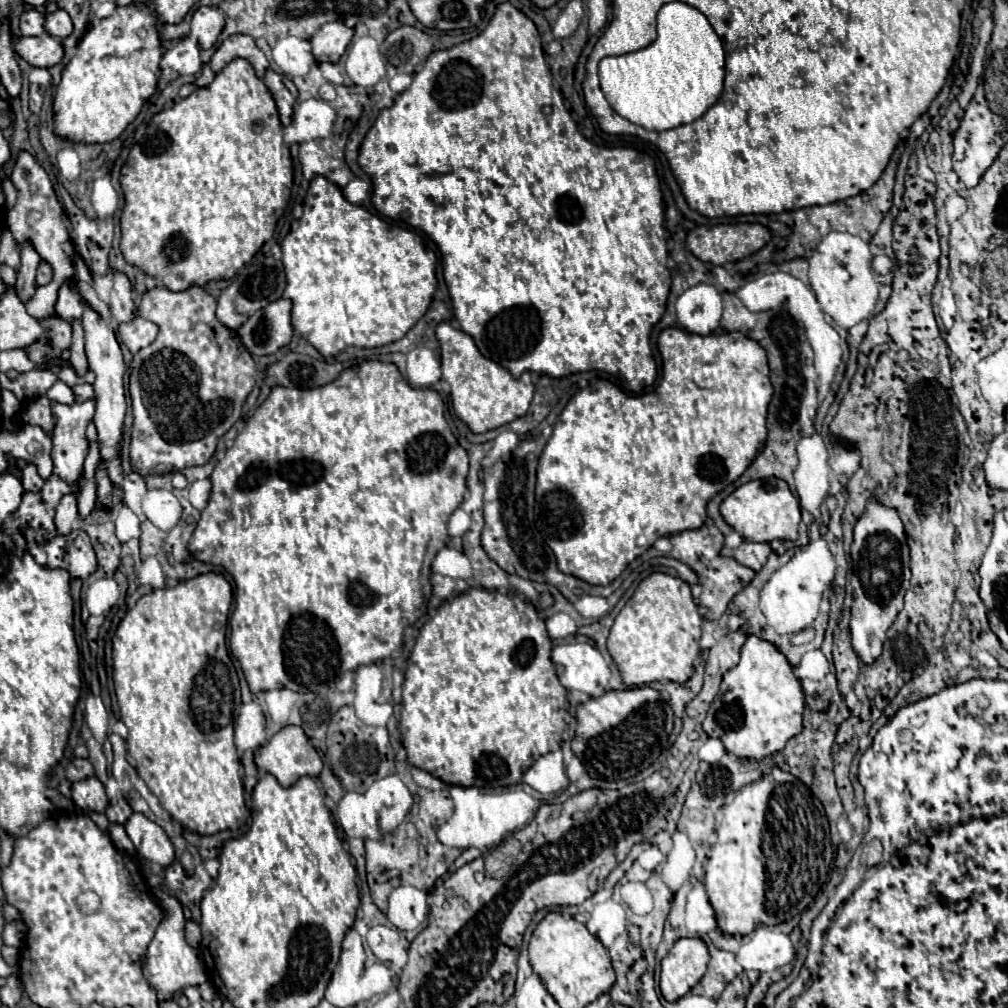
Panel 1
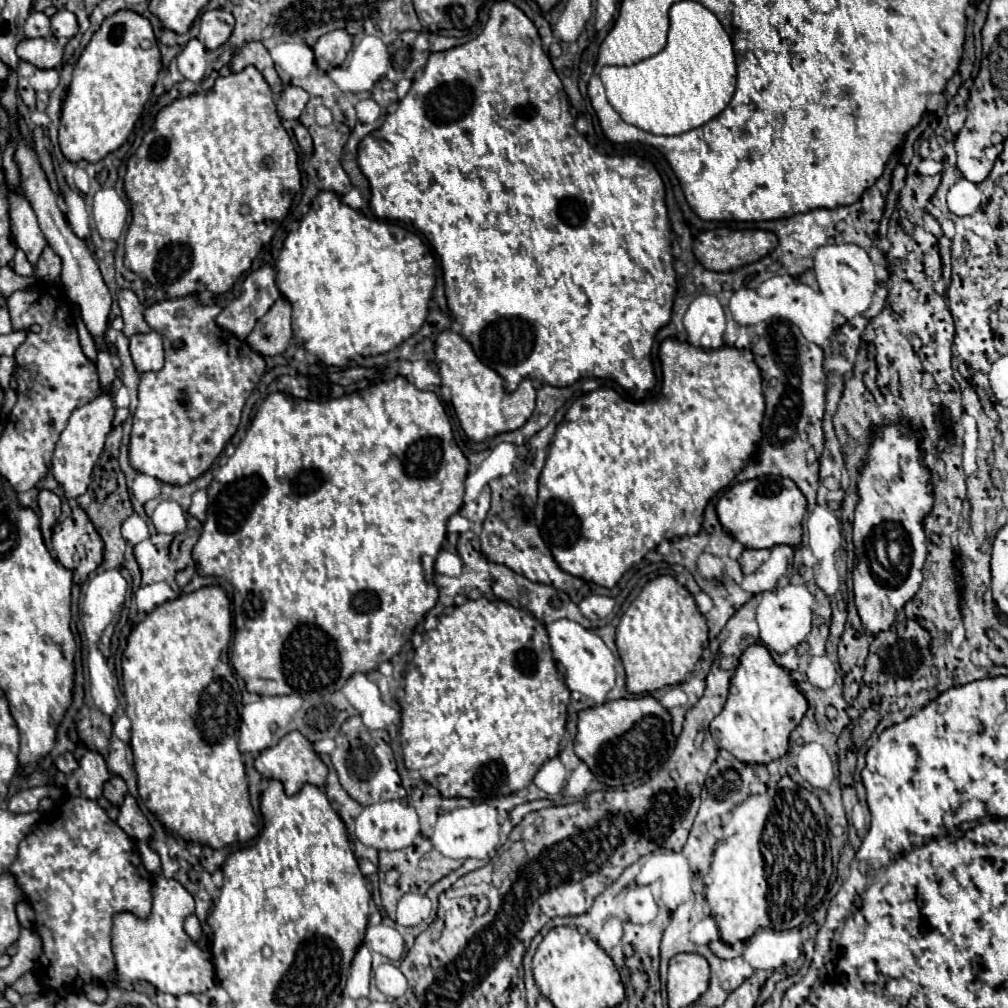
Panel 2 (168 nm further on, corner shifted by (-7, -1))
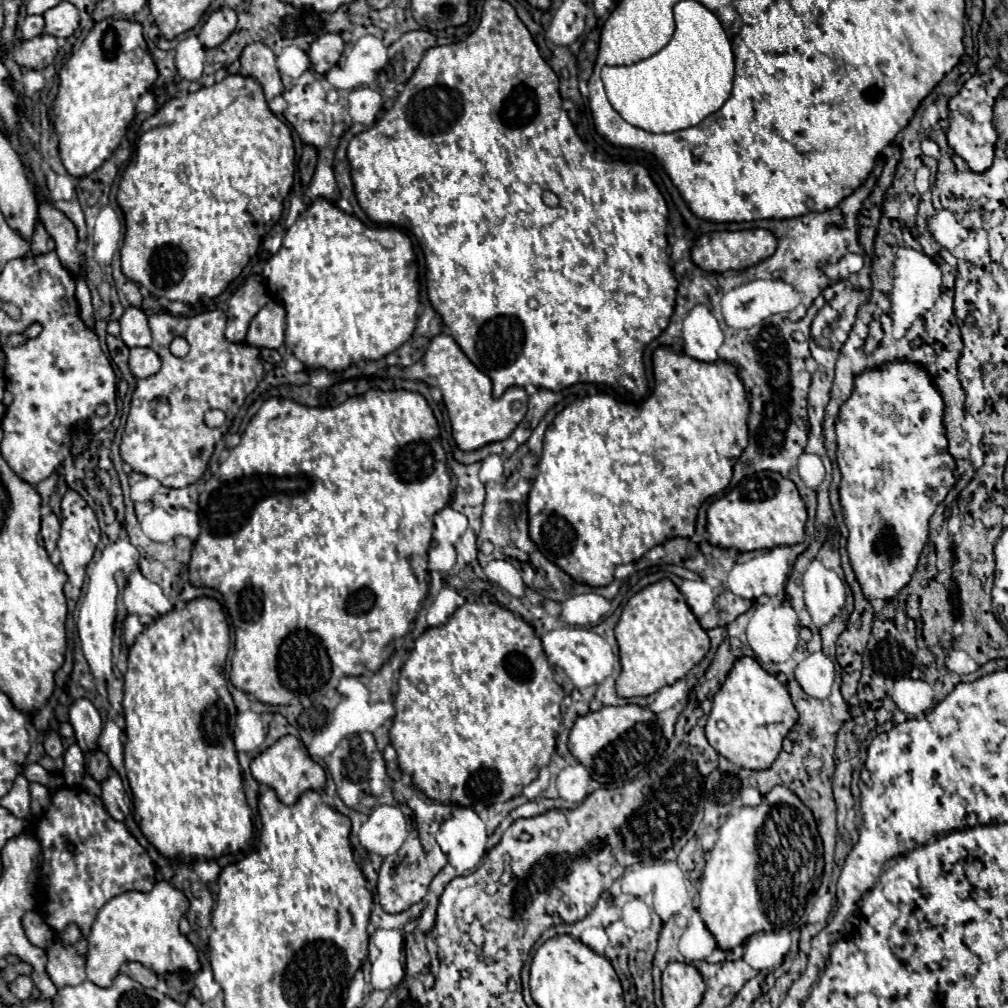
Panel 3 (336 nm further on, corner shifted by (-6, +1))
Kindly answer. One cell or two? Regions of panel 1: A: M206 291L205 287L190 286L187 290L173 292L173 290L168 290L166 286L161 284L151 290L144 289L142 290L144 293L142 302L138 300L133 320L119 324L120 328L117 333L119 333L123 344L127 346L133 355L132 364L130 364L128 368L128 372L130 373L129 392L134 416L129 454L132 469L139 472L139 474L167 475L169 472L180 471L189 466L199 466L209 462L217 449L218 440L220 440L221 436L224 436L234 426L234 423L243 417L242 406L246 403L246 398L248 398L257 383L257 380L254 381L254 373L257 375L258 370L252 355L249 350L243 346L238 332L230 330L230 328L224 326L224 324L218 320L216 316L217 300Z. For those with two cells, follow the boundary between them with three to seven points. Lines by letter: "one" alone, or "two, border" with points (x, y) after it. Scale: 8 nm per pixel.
A: two, border (136, 309), (143, 317), (157, 327), (157, 333), (148, 345), (142, 347), (133, 355)

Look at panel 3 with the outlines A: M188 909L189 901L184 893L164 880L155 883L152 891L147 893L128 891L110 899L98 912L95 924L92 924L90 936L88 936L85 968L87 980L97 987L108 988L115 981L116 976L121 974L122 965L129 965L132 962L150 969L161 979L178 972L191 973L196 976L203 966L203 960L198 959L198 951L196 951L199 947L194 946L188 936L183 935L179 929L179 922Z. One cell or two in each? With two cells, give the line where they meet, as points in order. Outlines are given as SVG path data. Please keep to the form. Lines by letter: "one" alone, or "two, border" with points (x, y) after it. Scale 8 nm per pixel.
A: one

